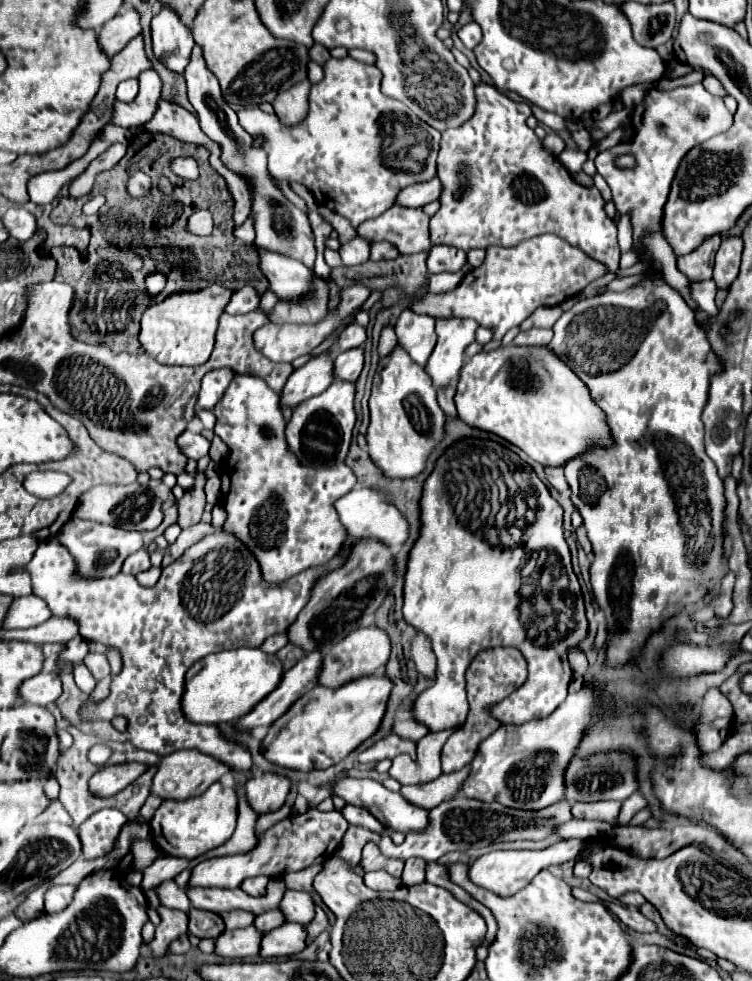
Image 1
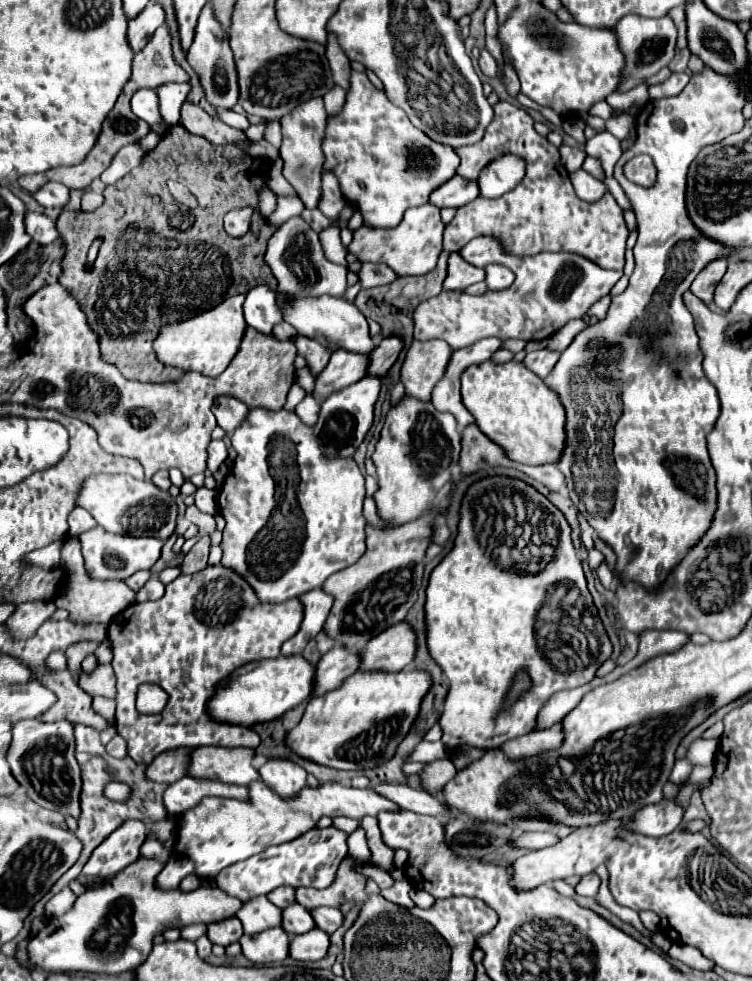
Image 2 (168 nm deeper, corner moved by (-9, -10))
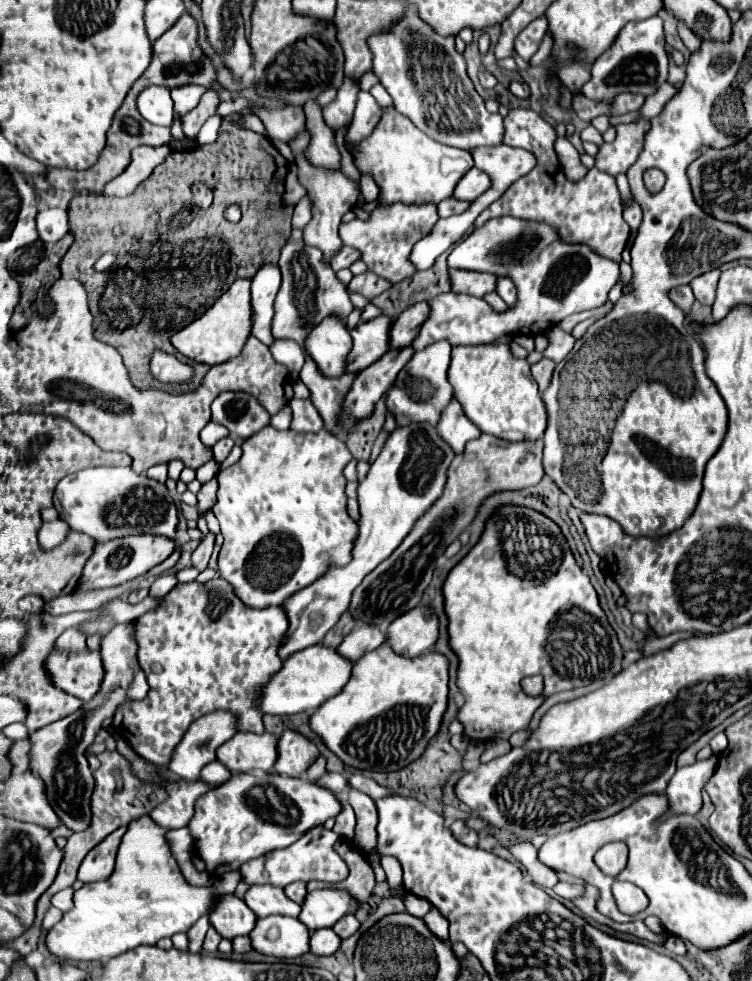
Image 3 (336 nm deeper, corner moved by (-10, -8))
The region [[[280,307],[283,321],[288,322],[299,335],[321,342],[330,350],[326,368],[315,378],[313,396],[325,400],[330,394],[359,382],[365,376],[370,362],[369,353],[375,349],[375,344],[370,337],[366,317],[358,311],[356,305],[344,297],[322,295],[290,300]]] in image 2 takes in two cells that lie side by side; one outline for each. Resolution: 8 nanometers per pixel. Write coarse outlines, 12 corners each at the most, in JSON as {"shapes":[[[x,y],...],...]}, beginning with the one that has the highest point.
{"shapes":[[[344,297],[298,298],[283,321],[330,352],[375,349],[366,317]],[[335,349],[315,379],[313,396],[325,400],[359,382],[370,354]]]}

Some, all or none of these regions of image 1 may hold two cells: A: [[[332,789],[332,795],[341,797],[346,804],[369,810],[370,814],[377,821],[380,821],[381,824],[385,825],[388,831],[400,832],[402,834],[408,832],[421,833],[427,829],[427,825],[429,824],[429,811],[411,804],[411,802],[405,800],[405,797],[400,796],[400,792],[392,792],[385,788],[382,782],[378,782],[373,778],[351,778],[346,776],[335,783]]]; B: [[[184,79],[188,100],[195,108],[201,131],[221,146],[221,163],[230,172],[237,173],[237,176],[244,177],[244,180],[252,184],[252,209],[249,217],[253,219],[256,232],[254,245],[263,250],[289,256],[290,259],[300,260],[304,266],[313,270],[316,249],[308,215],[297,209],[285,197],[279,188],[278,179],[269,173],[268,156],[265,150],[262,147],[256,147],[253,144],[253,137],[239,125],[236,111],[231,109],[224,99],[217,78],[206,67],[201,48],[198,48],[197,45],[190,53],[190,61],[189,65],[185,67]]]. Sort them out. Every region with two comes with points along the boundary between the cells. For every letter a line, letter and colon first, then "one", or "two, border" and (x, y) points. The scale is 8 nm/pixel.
A: one
B: one

